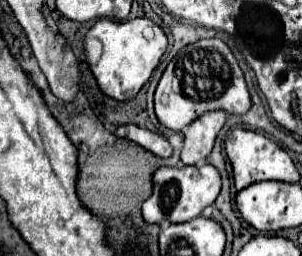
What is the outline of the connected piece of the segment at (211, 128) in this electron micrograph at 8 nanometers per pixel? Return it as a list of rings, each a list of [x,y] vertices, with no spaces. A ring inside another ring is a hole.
[[[210,111],[198,117],[184,131],[184,147],[180,153],[182,165],[198,165],[204,163],[214,147],[214,139],[226,121],[224,111]]]

